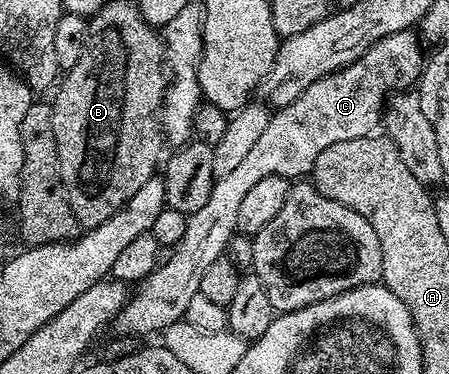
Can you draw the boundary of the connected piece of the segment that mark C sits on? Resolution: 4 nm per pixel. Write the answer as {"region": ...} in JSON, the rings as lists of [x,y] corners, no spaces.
{"region":[[[416,31],[396,32],[370,46],[355,62],[351,62],[345,68],[340,68],[337,72],[332,72],[329,76],[319,78],[319,82],[313,82],[307,90],[303,90],[303,94],[295,102],[291,102],[286,108],[276,109],[269,117],[267,130],[263,130],[259,142],[251,146],[251,150],[243,157],[243,162],[239,162],[239,166],[235,166],[231,174],[216,177],[211,190],[211,198],[207,198],[206,204],[199,210],[188,213],[187,230],[183,232],[183,238],[179,238],[179,242],[175,245],[171,262],[166,265],[158,265],[148,278],[136,285],[129,301],[125,303],[123,310],[117,316],[115,327],[125,336],[149,336],[152,332],[154,334],[164,332],[165,328],[174,324],[176,320],[184,320],[191,298],[198,296],[201,291],[203,274],[207,266],[211,266],[211,262],[220,260],[226,255],[229,239],[237,232],[239,202],[243,202],[243,197],[263,178],[272,176],[308,177],[313,171],[319,154],[323,154],[327,146],[335,146],[335,142],[347,142],[351,138],[374,135],[382,123],[386,99],[395,92],[412,89],[420,81],[427,63],[427,52],[424,50],[426,51]]]}

